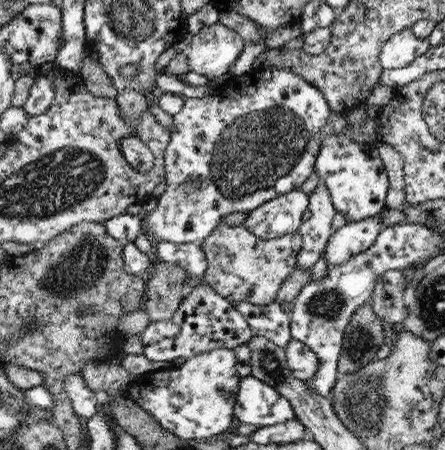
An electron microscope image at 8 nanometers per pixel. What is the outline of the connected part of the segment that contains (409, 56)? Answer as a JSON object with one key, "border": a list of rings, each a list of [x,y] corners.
{"border":[[[406,29],[385,42],[377,60],[383,69],[403,69],[429,50],[428,38],[418,38]]]}

